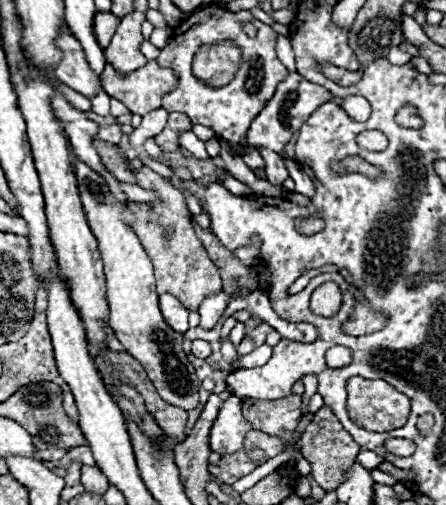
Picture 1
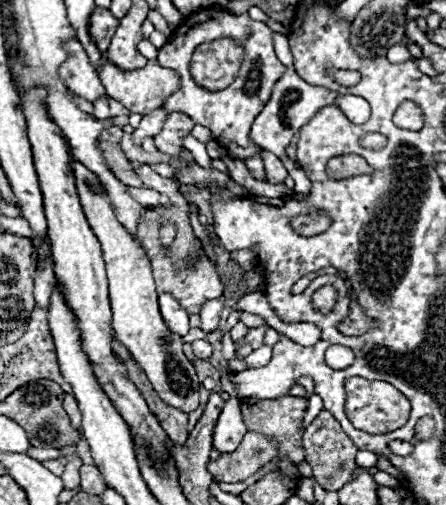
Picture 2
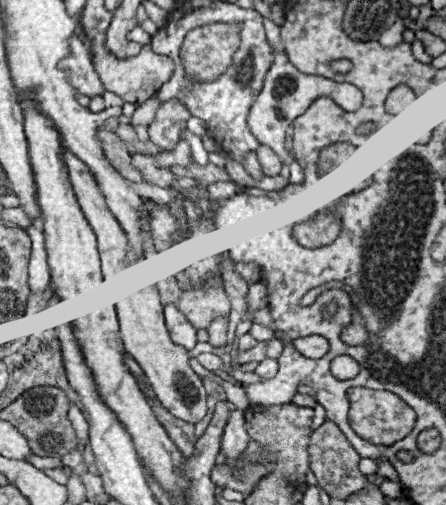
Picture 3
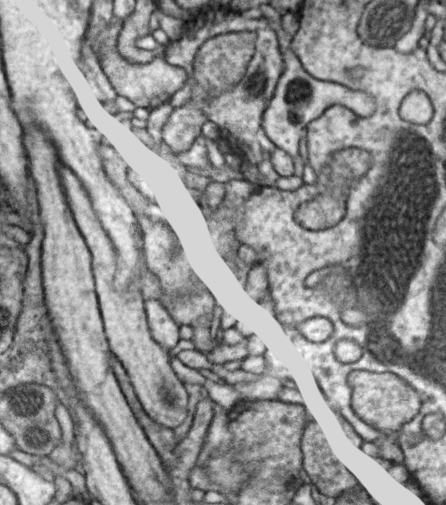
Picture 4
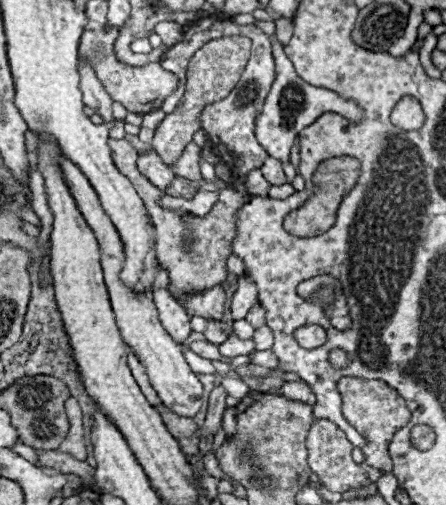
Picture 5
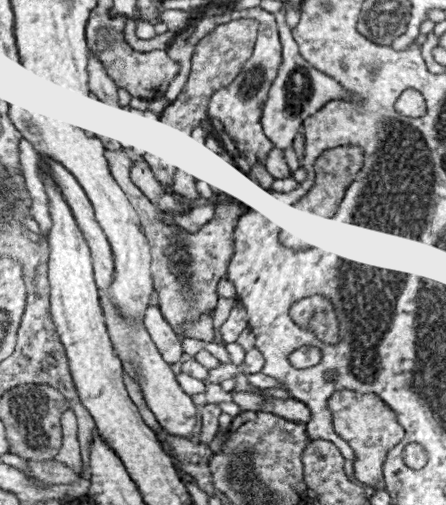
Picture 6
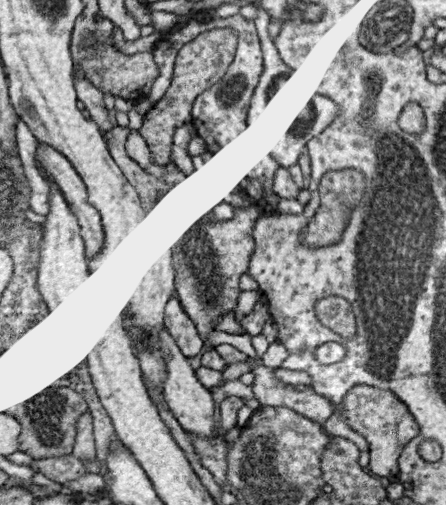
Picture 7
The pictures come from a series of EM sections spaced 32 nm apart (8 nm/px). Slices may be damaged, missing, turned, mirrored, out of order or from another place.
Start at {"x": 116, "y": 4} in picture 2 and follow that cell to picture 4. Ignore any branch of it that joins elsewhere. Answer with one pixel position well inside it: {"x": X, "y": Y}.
{"x": 124, "y": 1}

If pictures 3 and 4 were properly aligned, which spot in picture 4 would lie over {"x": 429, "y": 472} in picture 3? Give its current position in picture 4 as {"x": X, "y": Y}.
{"x": 435, "y": 454}

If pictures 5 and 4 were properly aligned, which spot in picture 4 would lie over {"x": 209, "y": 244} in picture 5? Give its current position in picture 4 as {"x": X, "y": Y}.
{"x": 220, "y": 235}

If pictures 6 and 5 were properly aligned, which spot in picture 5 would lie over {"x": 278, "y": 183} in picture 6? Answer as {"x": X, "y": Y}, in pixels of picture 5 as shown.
{"x": 275, "y": 190}

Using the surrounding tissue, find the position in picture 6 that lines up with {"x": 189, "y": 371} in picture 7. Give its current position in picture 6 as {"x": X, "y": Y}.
{"x": 170, "y": 378}

